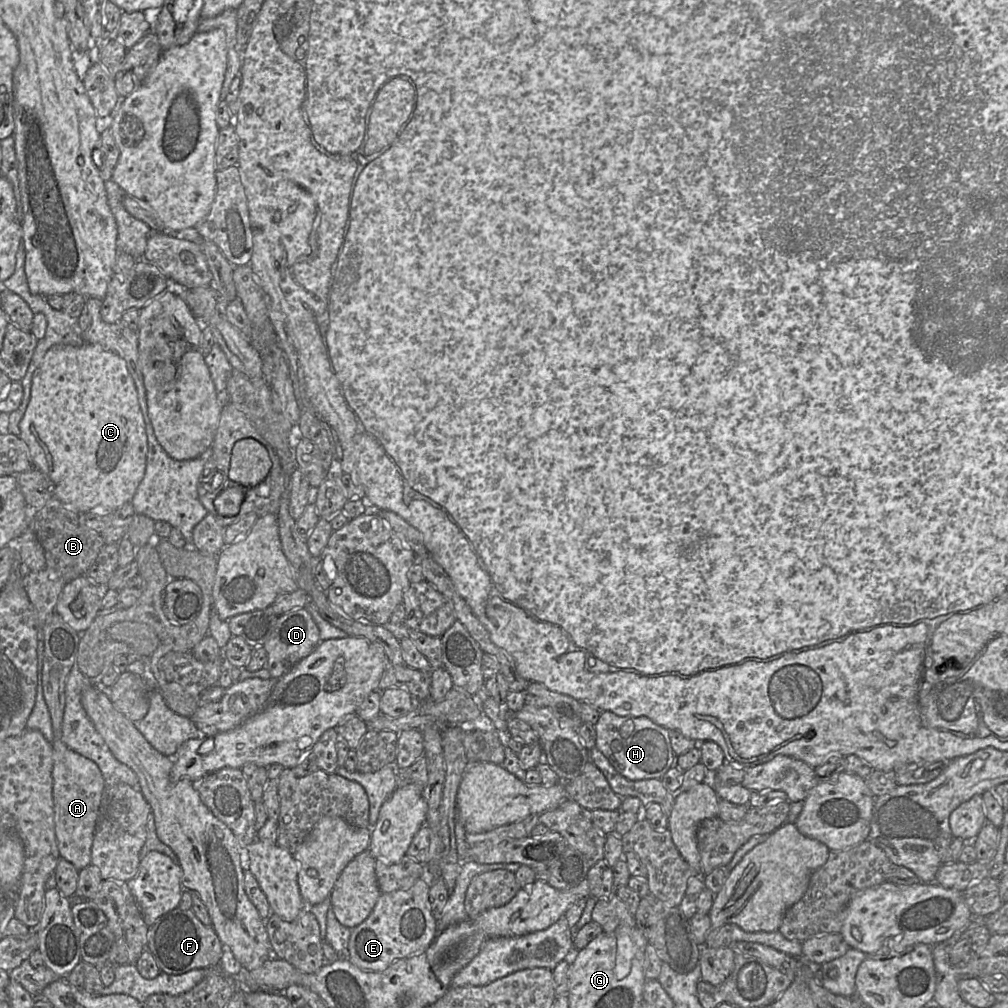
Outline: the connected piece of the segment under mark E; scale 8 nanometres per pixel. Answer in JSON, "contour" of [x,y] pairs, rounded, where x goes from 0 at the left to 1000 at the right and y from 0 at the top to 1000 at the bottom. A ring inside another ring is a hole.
{"contour":[[[419,870],[405,883],[377,886],[368,907],[348,923],[345,951],[354,959],[380,963],[390,954],[421,944],[434,930],[434,914],[428,905],[426,871]]]}

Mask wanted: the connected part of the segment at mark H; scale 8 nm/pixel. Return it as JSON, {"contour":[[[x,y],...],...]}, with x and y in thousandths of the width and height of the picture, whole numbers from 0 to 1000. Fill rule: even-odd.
{"contour":[[[598,705],[589,722],[590,742],[623,774],[656,773],[670,759],[672,749],[666,740],[664,724],[640,710],[613,710],[605,705]]]}

